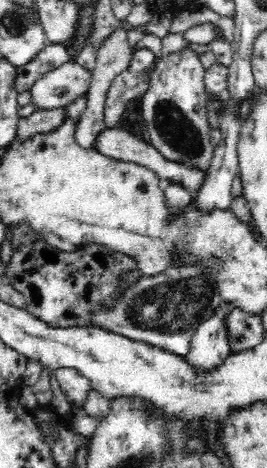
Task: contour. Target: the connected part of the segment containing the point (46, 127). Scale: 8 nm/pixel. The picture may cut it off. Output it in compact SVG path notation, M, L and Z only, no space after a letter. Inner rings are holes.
M65 107L35 111L32 115L19 120L16 137L26 138L36 133L48 133L60 127L66 119L67 109Z

